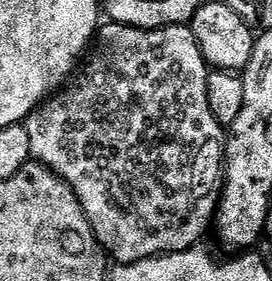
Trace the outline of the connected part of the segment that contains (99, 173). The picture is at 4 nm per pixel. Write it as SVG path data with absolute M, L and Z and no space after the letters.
M105 22L100 25L87 59L80 71L72 77L71 83L50 96L40 108L33 111L28 120L24 121L27 134L31 137L32 159L47 166L60 180L67 182L67 186L71 186L75 198L79 198L83 206L83 214L87 214L87 222L91 222L91 230L96 234L101 247L118 265L134 264L152 256L166 256L168 252L182 252L188 248L198 247L204 241L201 239L204 238L205 231L208 228L210 231L214 223L217 204L221 201L227 132L217 121L215 114L211 114L211 106L207 102L207 78L210 71L199 50L199 42L192 27L180 24L159 30L139 30L131 26Z

